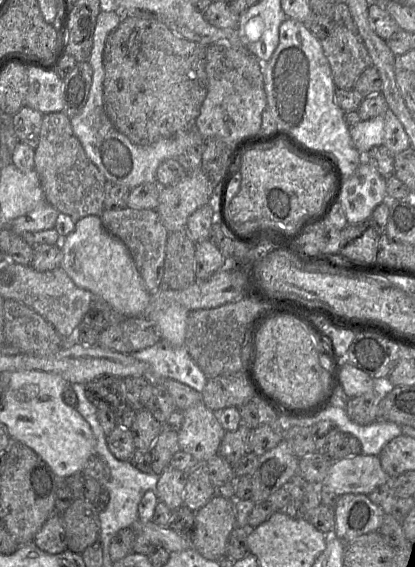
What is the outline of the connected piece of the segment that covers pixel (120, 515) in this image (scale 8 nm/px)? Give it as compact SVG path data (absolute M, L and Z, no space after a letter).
M74 383L72 387L78 397L76 410L90 425L95 437L95 455L102 458L110 469L110 480L102 486L109 495L107 505L100 510L100 534L99 541L109 547L117 533L126 528L132 528L138 523L139 505L144 494L150 490L155 490L159 474L153 472L142 472L137 469L130 461L118 460L109 450L107 436L105 435L97 417L98 408L95 407L85 395L85 384Z

